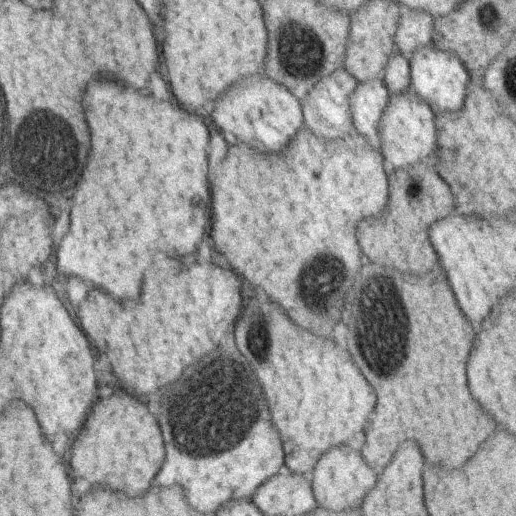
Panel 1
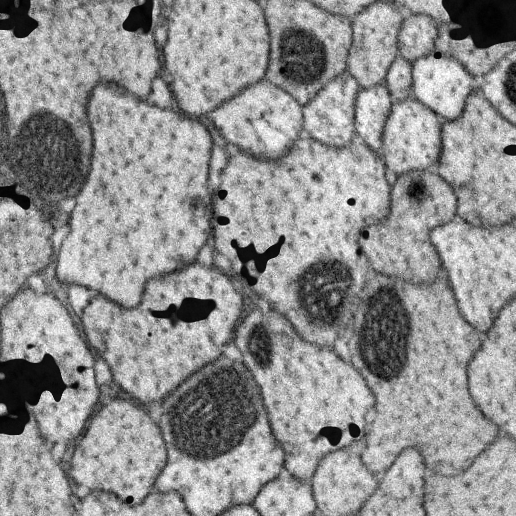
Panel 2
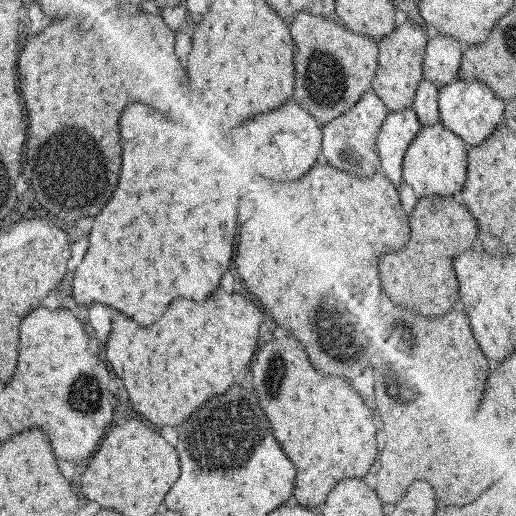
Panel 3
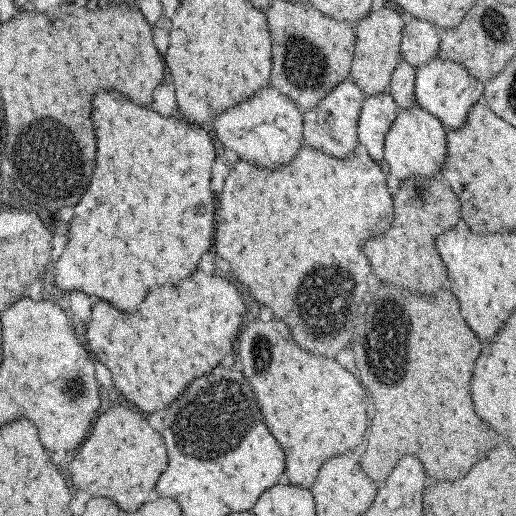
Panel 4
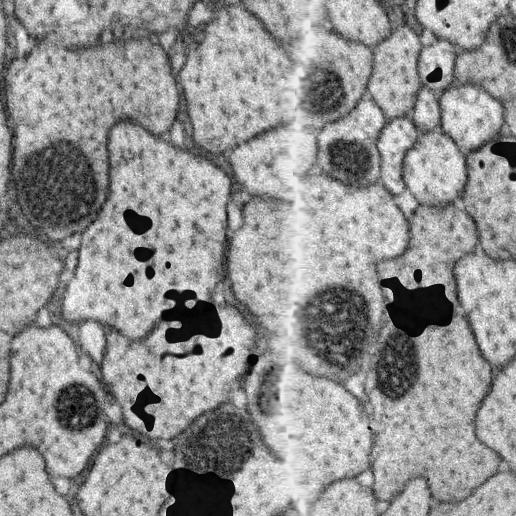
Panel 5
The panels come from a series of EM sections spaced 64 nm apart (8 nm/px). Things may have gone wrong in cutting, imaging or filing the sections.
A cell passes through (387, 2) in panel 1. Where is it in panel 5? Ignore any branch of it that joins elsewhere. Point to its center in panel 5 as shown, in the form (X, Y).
(394, 82)

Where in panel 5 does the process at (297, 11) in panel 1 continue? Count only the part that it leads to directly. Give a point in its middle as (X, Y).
(329, 75)

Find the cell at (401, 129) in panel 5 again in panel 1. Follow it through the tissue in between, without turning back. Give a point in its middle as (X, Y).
(367, 100)

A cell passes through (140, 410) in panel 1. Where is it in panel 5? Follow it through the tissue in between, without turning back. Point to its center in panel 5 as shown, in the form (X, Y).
(125, 487)

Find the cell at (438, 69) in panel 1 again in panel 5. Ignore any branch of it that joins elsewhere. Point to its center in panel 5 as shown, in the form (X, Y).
(470, 118)

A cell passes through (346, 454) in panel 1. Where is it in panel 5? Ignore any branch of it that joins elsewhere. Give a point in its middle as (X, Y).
(346, 512)

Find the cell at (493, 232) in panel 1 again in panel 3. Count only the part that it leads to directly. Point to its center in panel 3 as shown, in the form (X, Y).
(506, 297)

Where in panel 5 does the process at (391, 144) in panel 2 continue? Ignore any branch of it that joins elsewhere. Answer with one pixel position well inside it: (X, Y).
(434, 171)

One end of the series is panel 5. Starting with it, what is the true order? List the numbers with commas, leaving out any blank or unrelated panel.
5, 3, 4, 2, 1

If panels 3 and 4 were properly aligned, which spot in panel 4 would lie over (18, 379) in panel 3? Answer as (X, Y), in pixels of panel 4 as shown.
(4, 378)

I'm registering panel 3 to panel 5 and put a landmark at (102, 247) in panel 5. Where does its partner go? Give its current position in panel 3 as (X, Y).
(112, 239)

